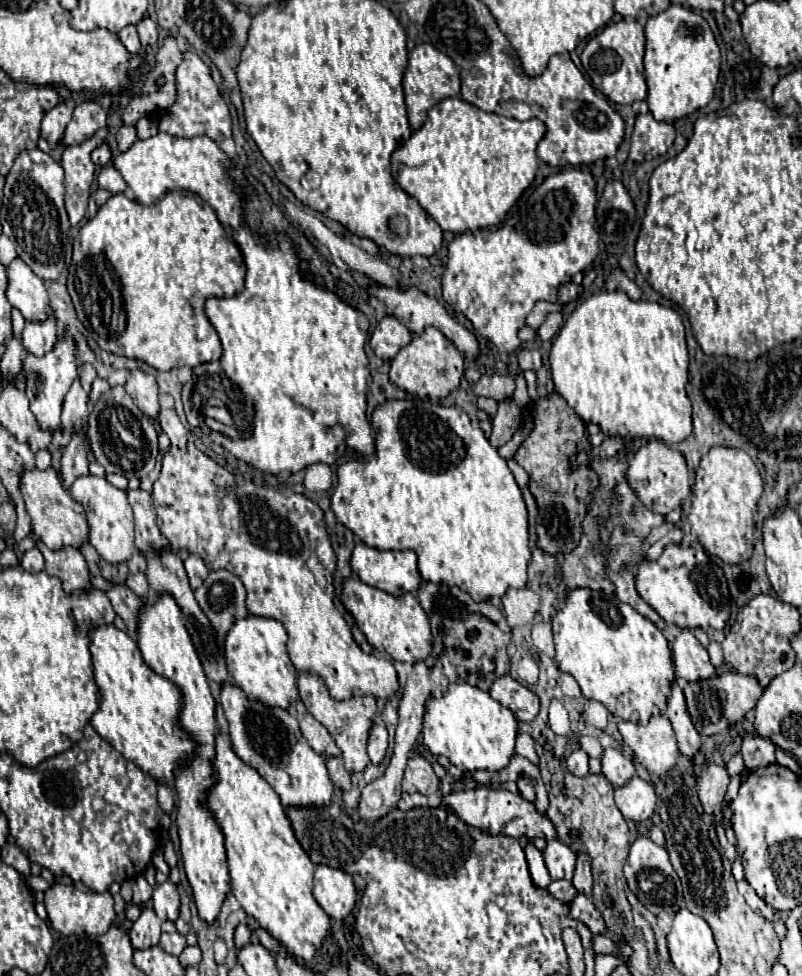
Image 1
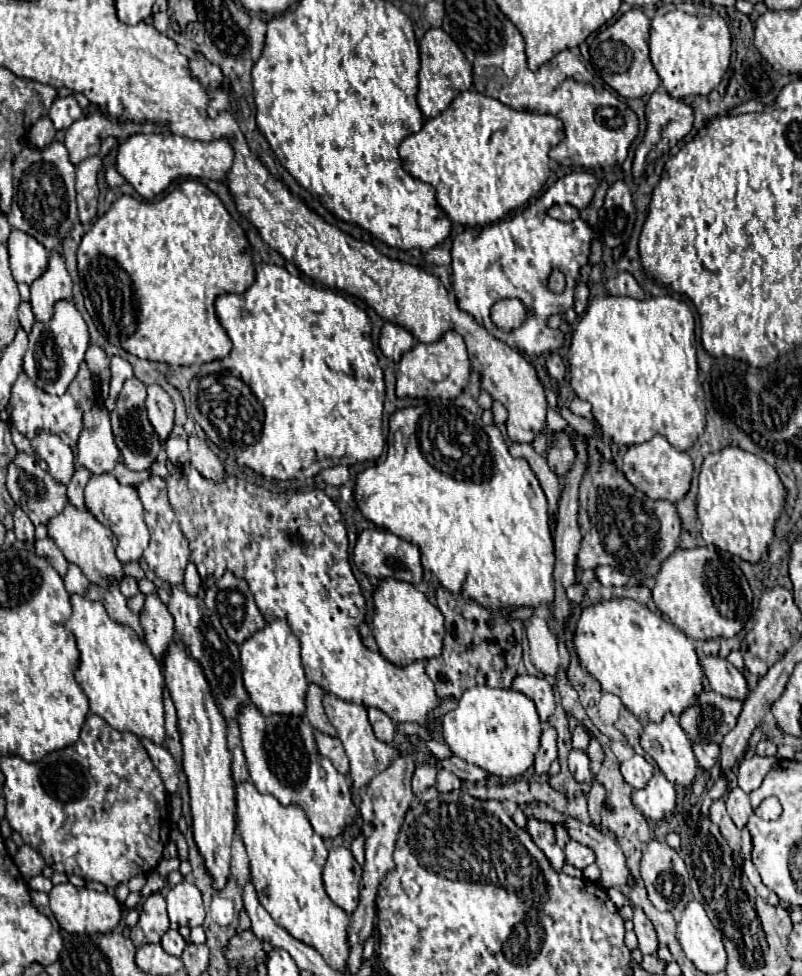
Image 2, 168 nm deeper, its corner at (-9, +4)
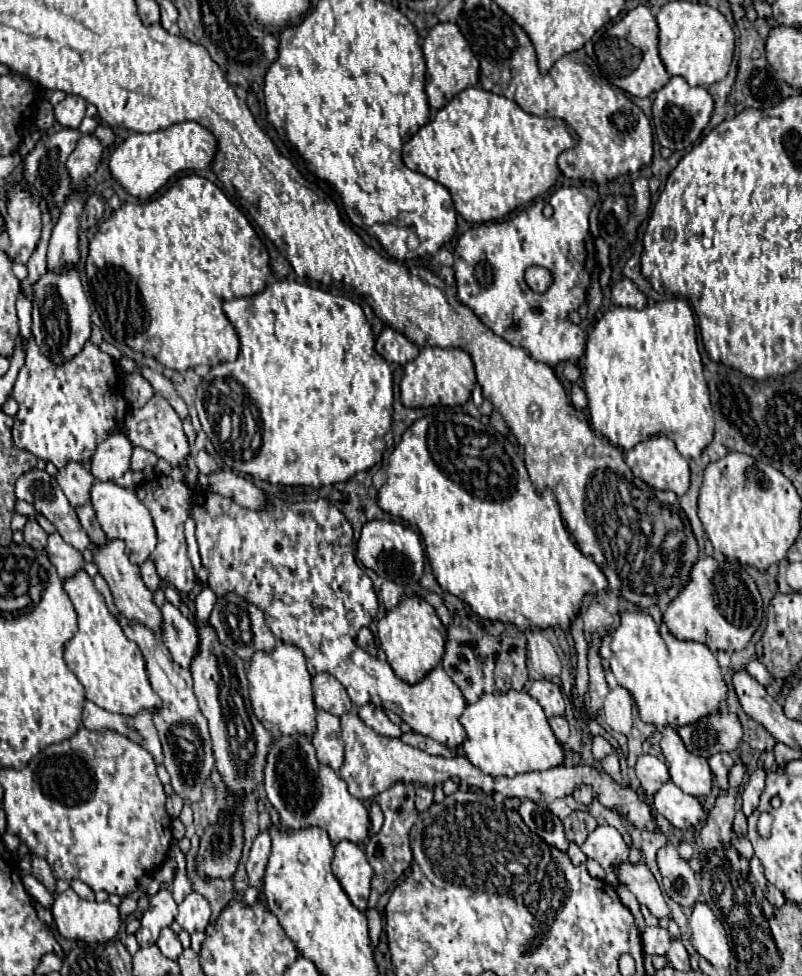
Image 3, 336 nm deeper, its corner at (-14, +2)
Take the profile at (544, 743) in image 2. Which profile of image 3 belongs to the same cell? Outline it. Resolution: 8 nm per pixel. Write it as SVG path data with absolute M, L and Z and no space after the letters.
M551 717L549 725L551 725L551 729L553 729L553 733L555 733L557 741L559 741L559 745L565 745L567 739L569 739L569 725L567 725L565 717Z

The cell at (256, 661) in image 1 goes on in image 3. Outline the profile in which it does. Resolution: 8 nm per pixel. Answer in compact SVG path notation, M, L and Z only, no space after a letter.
M279 643L271 653L257 651L249 661L247 679L253 713L273 737L281 737L283 733L313 735L317 709L313 705L311 675L305 667L305 655L297 645Z

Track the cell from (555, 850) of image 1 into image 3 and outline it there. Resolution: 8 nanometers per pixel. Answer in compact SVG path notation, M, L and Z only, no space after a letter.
M609 825L597 827L593 833L589 833L589 837L585 839L585 843L579 849L589 859L595 859L607 871L607 881L611 885L617 885L617 877L613 871L615 871L617 863L625 861L629 855L629 847L625 845L625 841L617 829L613 829Z

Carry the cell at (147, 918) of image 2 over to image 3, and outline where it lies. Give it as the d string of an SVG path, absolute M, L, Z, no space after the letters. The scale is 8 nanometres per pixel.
M159 889L159 893L151 897L149 909L143 913L141 927L147 927L155 941L159 937L159 931L175 921L175 915L177 915L177 903L173 901L171 893L167 889Z

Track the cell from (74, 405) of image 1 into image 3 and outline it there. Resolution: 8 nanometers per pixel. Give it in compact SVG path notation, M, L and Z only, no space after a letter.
M113 431L101 441L91 457L91 473L99 481L117 481L127 469L133 447L121 431Z

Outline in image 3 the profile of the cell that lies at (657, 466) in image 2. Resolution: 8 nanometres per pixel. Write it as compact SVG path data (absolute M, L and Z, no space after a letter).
M651 437L625 453L625 463L635 477L653 489L673 491L679 497L689 489L689 463L669 437Z

